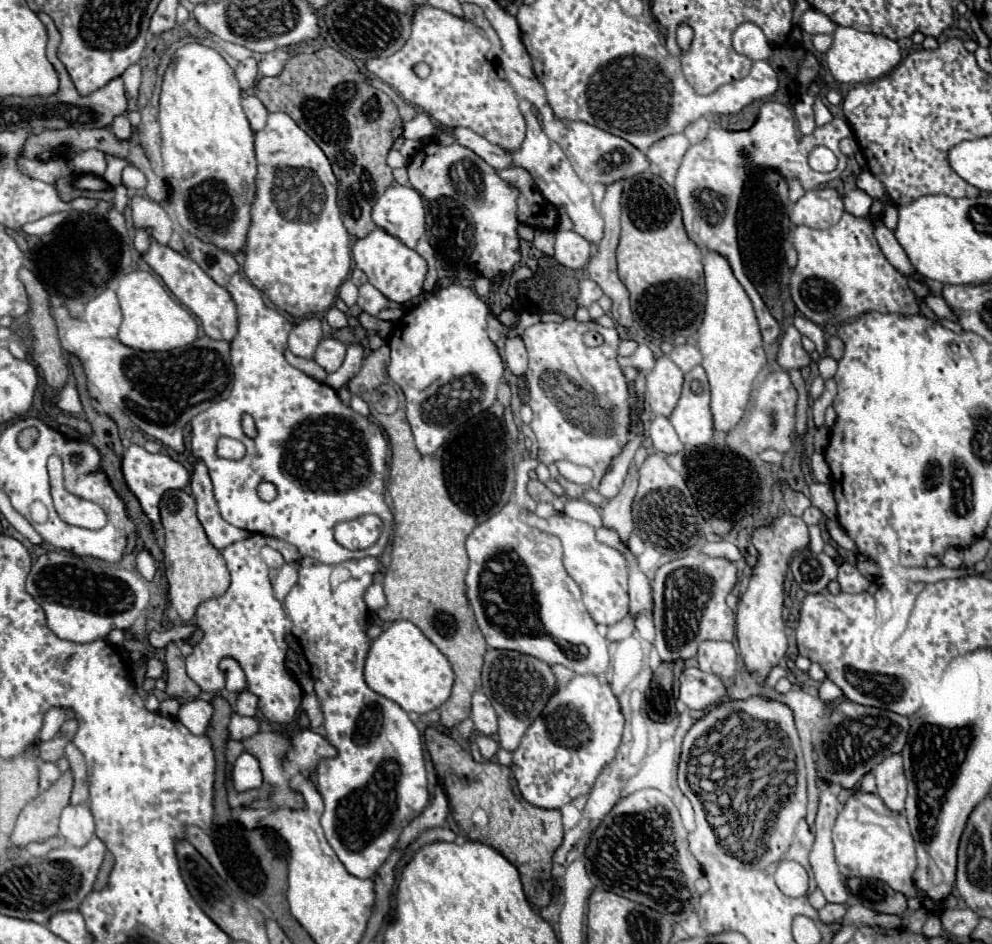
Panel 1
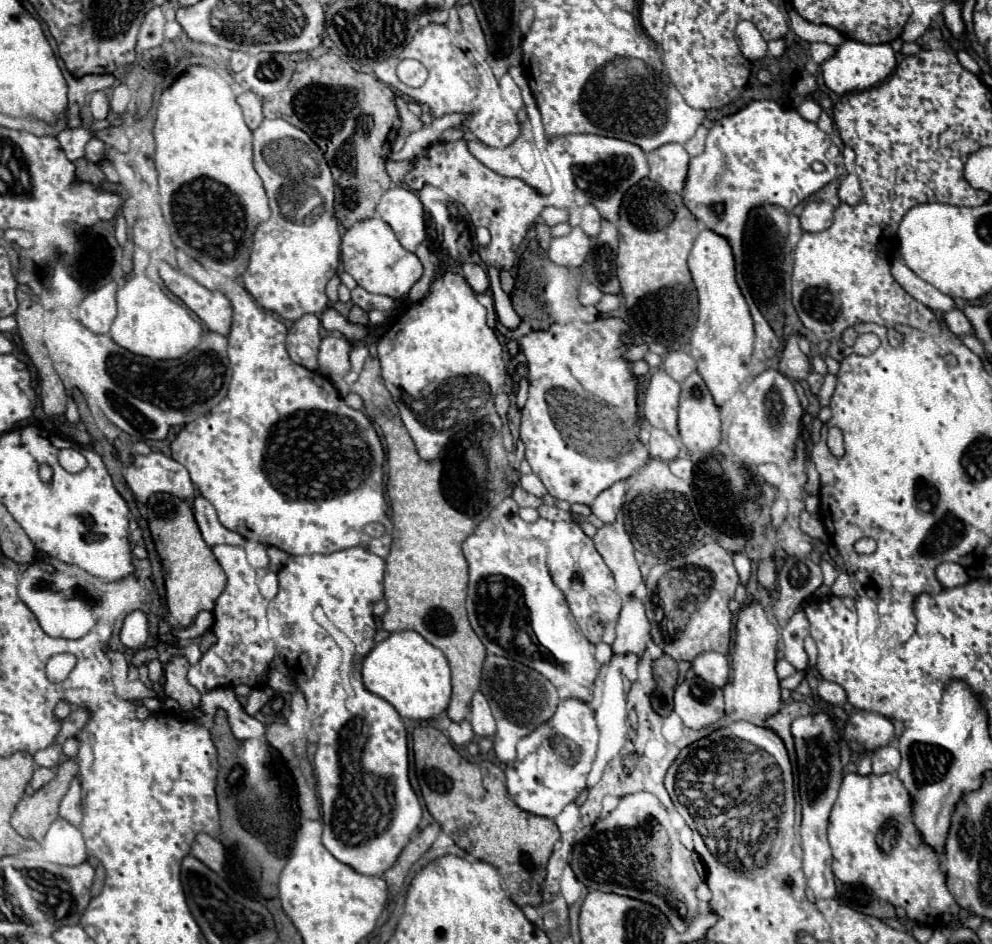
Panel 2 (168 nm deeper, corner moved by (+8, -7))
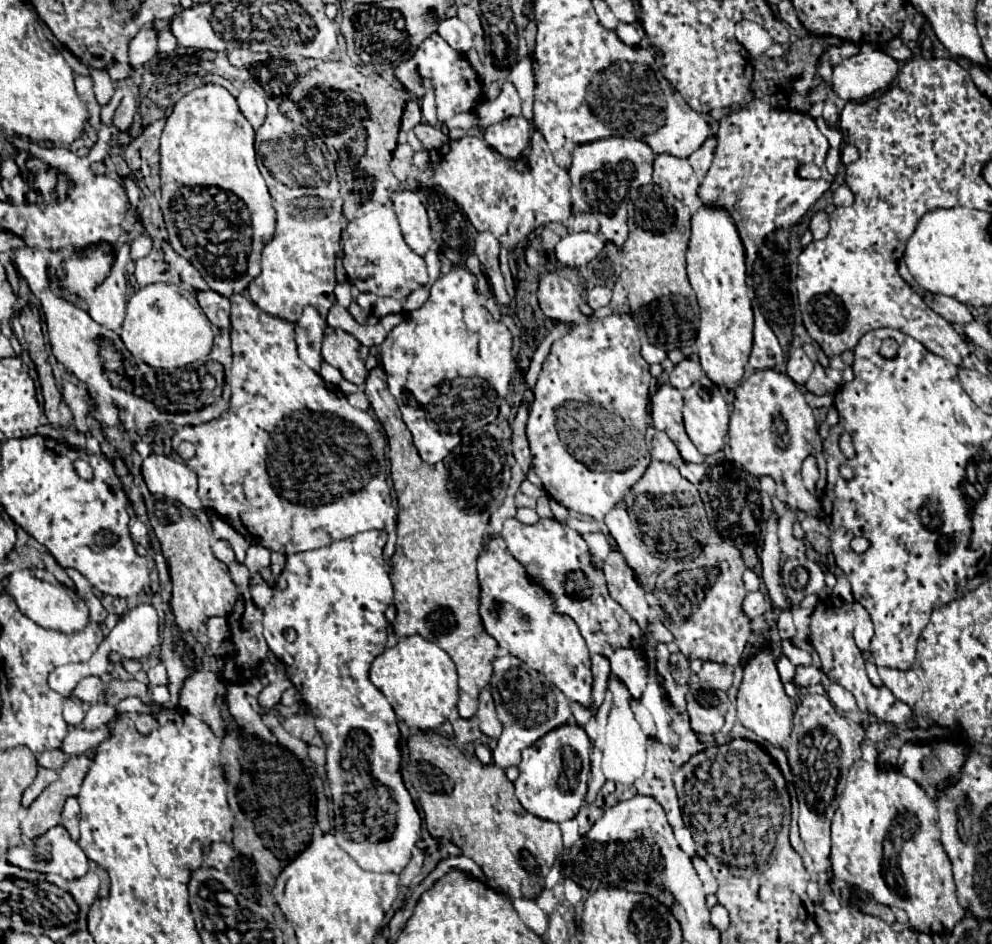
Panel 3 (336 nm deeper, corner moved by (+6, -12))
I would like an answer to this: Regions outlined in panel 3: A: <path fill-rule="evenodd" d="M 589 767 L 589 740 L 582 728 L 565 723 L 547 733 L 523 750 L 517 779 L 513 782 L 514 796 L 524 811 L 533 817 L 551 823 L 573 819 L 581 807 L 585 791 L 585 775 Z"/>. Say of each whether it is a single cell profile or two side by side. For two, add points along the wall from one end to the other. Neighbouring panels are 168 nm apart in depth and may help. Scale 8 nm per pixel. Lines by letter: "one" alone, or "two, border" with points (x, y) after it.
A: one

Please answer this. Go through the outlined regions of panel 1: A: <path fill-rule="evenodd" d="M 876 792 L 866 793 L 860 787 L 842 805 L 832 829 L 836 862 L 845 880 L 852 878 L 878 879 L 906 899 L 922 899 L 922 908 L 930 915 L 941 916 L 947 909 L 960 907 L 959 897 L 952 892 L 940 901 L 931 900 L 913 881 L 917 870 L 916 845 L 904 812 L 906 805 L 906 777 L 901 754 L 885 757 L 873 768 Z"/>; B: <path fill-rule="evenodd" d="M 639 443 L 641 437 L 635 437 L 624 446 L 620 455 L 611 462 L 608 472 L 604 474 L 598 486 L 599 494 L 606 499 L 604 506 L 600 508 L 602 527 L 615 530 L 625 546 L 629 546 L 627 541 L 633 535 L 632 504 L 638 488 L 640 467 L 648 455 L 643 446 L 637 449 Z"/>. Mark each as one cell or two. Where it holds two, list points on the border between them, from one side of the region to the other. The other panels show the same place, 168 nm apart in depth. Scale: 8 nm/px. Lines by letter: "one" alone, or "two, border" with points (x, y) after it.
A: two, border (876, 792), (888, 808), (903, 812)
B: two, border (638, 449), (630, 460), (626, 476), (618, 493), (606, 500)

